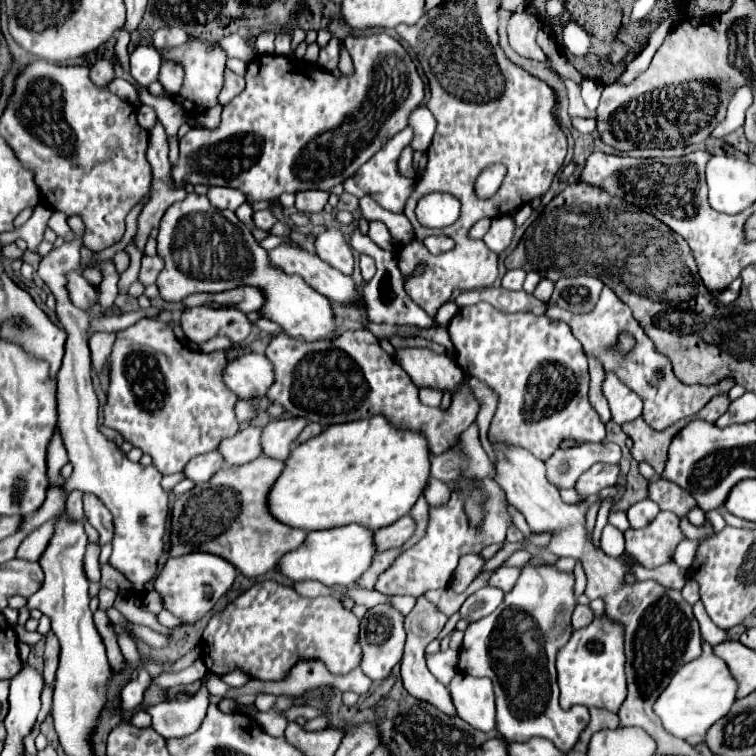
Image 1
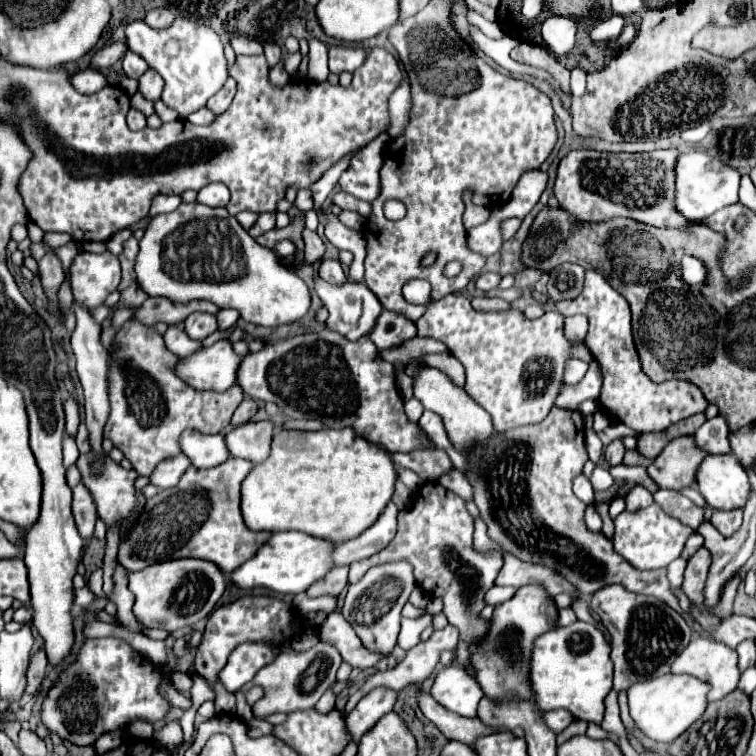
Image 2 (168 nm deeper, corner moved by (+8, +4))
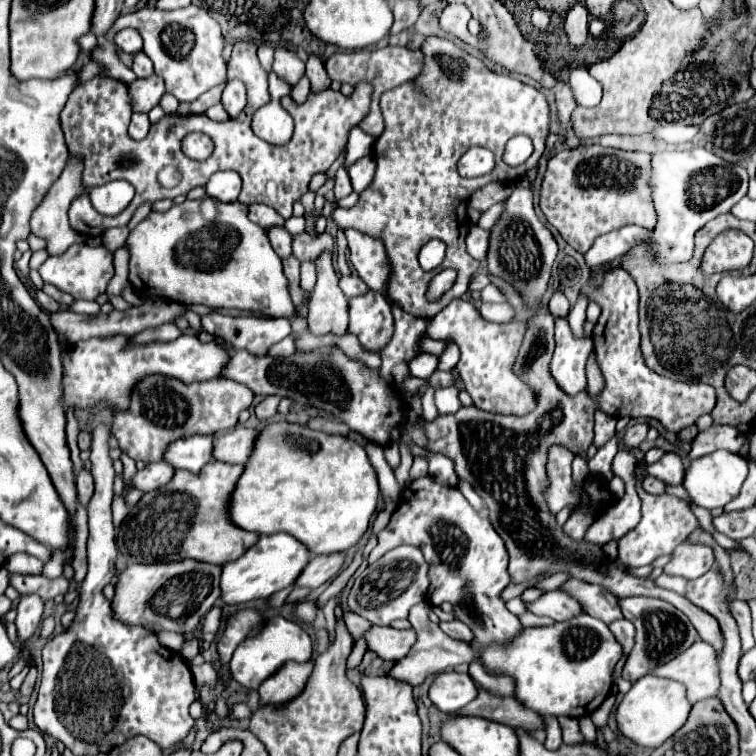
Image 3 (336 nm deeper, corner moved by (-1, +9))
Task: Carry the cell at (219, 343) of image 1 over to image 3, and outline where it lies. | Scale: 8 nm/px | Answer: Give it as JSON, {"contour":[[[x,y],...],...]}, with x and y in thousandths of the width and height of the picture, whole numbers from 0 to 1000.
{"contour":[[[377,446],[374,451],[369,451],[369,454],[364,454],[361,459],[356,459],[356,470],[385,470],[385,467],[390,467],[393,464],[393,459],[390,459],[390,454],[388,454],[388,448],[385,446]]]}

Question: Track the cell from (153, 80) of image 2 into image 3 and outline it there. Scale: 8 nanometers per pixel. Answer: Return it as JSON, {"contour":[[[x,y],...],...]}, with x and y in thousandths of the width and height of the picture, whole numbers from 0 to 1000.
{"contour":[[[200,99],[194,104],[179,104],[171,112],[171,126],[176,128],[176,147],[187,149],[200,147],[210,136],[216,123],[218,123],[218,110],[216,104],[210,104],[210,99]]]}

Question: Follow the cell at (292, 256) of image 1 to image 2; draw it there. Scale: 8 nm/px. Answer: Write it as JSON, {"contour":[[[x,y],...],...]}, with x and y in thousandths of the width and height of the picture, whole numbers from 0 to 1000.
{"contour":[[[418,368],[418,386],[421,386],[426,402],[437,413],[437,418],[431,423],[431,434],[458,444],[460,450],[476,450],[479,444],[487,444],[492,439],[500,418],[505,415],[505,402],[500,402],[500,394],[495,392],[495,386],[489,386],[484,381],[481,373],[476,373],[476,376],[460,373],[452,381],[442,381],[439,376],[426,373],[426,368]]]}

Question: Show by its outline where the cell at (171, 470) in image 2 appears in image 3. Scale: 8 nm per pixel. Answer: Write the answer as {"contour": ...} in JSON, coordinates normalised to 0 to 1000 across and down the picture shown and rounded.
{"contour":[[[208,610],[208,612],[197,612],[189,623],[181,623],[176,642],[187,649],[202,649],[205,644],[216,644],[216,639],[226,636],[226,628],[231,628],[231,618],[226,618],[224,612]]]}

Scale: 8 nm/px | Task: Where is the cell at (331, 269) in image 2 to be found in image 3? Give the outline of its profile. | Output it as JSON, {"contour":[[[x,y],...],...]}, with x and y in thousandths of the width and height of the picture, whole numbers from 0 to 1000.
{"contour":[[[467,361],[467,364],[451,364],[448,380],[454,382],[454,388],[456,388],[459,396],[462,396],[462,393],[470,393],[470,390],[478,390],[478,388],[483,388],[483,385],[488,385],[488,380],[485,380],[470,361]]]}

